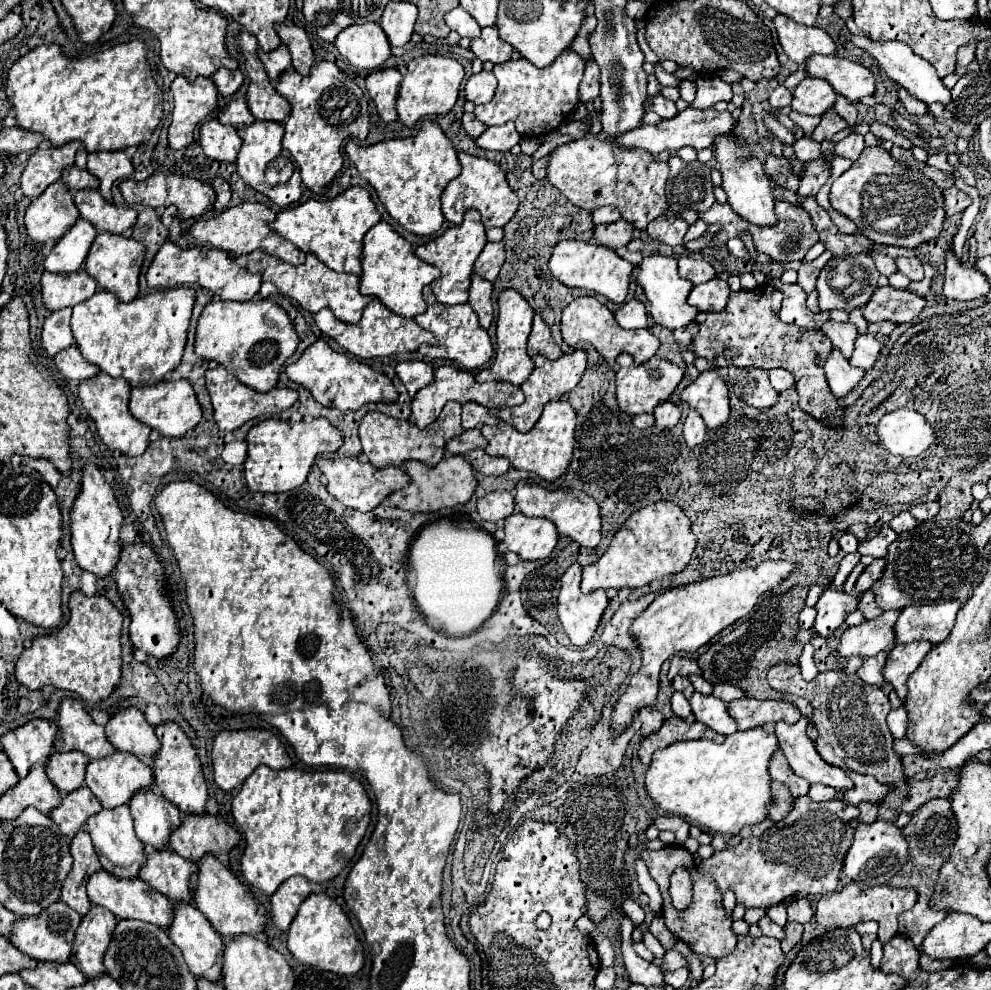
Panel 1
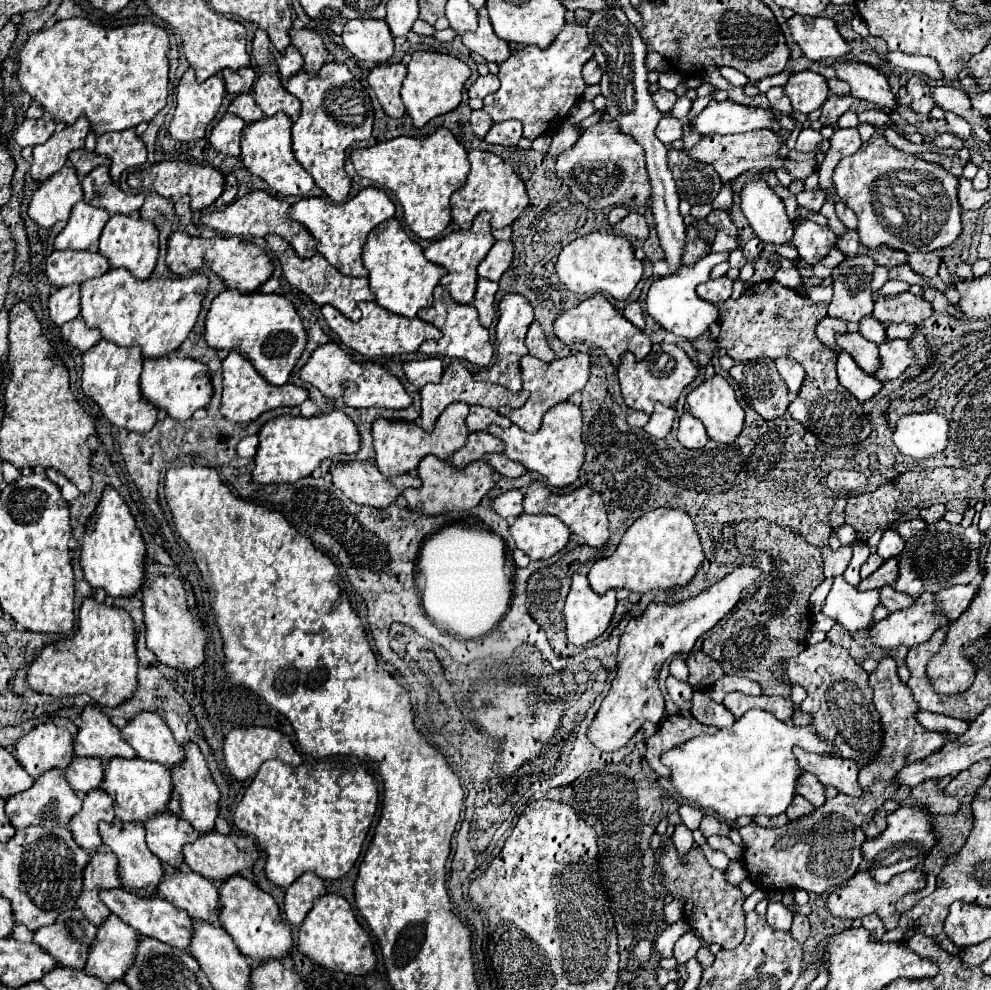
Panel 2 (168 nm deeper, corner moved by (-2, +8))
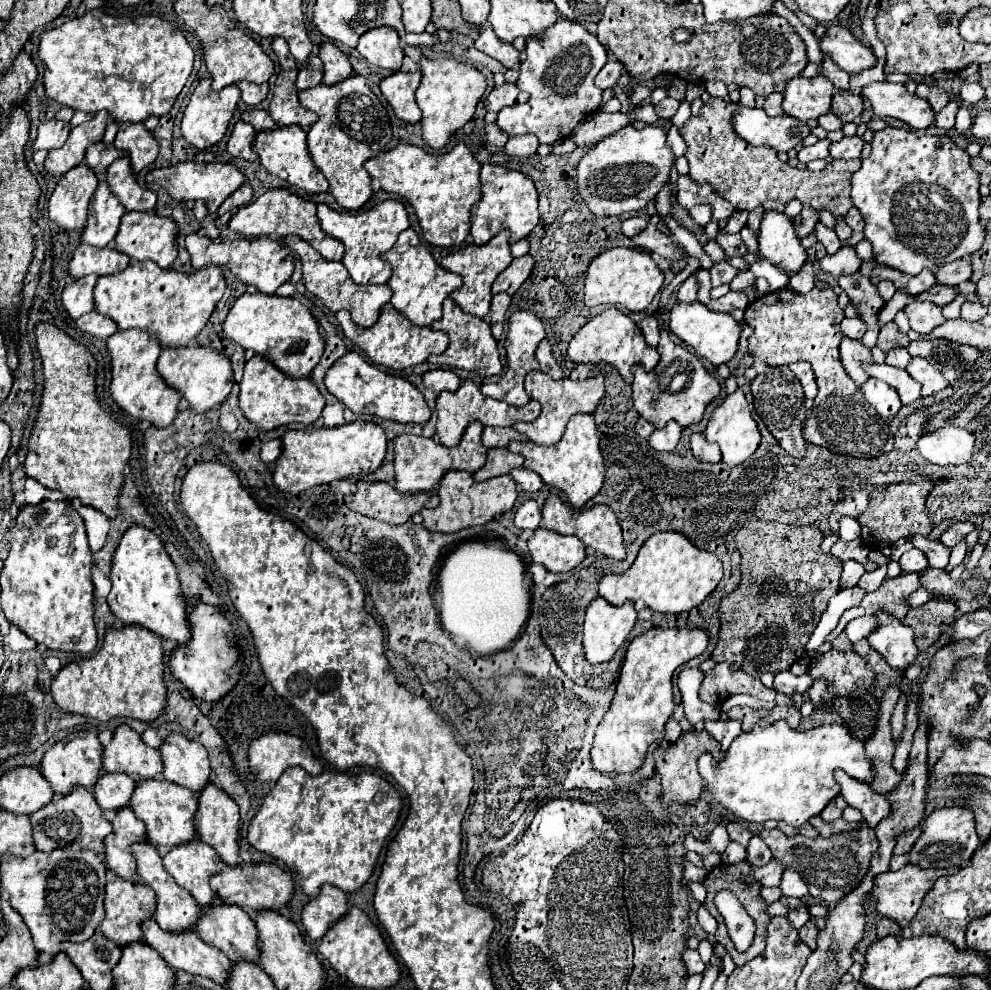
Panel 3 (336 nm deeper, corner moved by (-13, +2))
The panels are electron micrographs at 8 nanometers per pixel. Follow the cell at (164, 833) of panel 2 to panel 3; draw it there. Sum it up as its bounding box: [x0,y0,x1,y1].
[164,842,224,908]

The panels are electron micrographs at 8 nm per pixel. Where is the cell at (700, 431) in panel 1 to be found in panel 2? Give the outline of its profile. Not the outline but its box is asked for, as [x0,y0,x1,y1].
[677,412,709,448]

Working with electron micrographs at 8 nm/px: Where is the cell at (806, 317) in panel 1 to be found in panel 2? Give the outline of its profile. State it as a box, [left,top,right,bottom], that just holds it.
[815,316,845,352]

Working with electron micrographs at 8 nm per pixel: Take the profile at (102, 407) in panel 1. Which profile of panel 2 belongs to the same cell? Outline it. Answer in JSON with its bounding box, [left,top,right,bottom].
[81,340,157,434]

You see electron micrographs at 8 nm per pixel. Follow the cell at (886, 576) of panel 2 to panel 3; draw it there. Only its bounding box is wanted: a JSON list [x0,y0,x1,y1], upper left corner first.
[826,574,920,642]

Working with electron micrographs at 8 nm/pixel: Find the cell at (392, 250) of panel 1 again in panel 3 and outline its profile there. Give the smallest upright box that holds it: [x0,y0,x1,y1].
[383,228,462,326]

